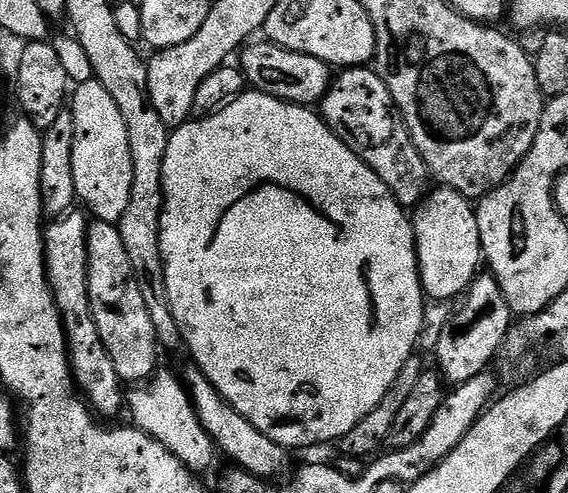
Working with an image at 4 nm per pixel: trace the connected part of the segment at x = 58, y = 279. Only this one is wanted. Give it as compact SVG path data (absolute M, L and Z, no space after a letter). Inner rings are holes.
M74 208L45 226L45 277L49 280L53 299L58 312L61 313L65 340L69 343L71 376L82 399L94 415L105 420L117 420L120 419L117 417L120 416L121 410L123 414L126 409L127 390L119 372L115 372L115 360L111 360L111 352L107 352L103 336L99 336L99 324L95 324L95 312L91 308L87 248L90 221L88 213Z

